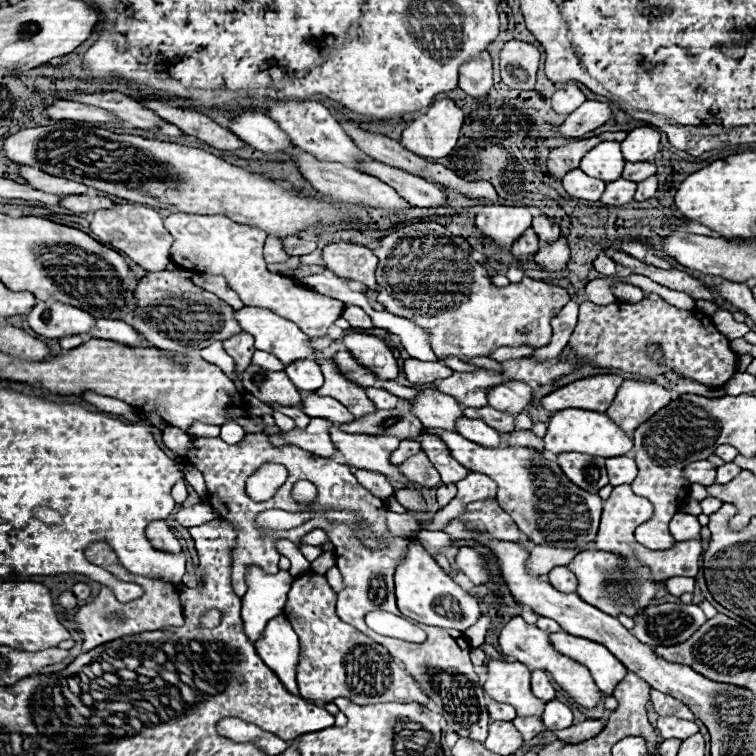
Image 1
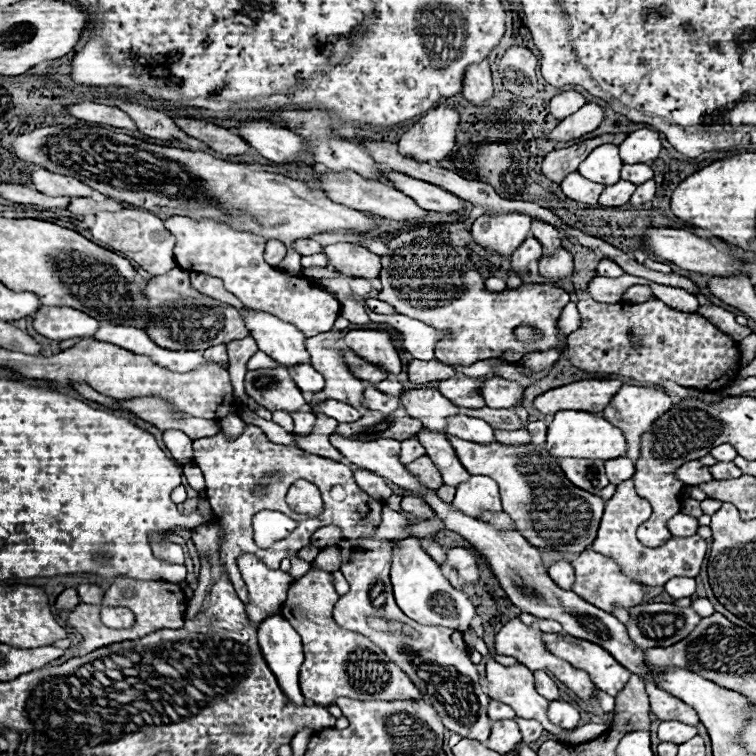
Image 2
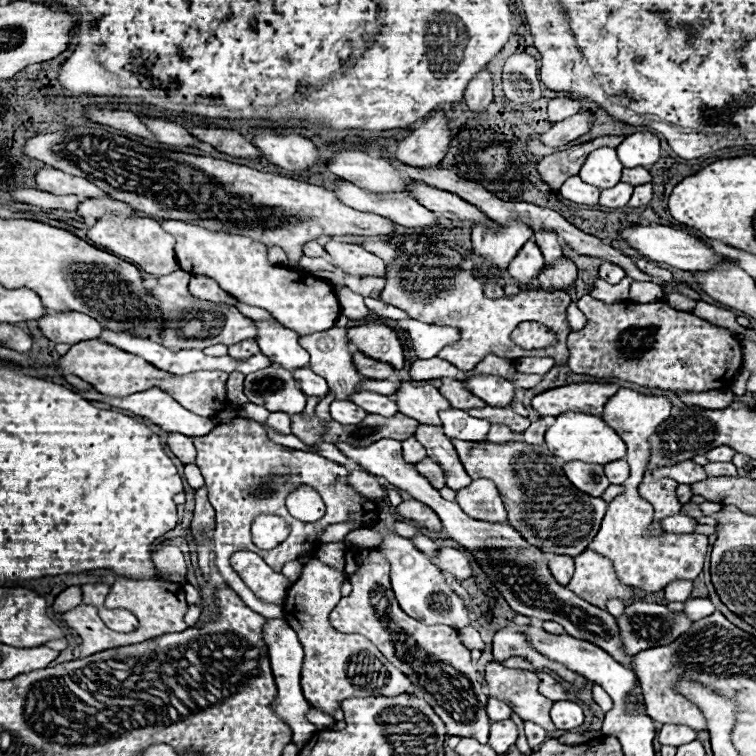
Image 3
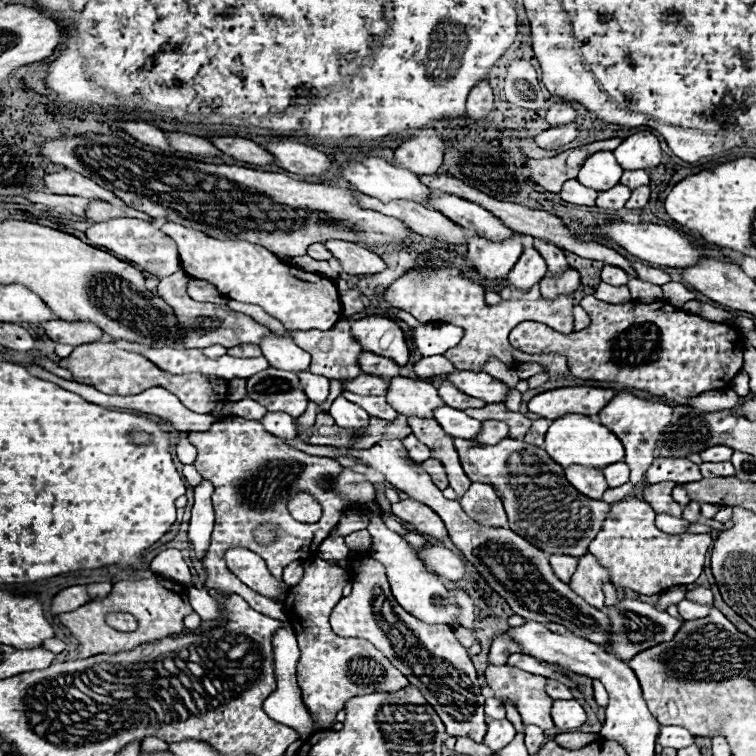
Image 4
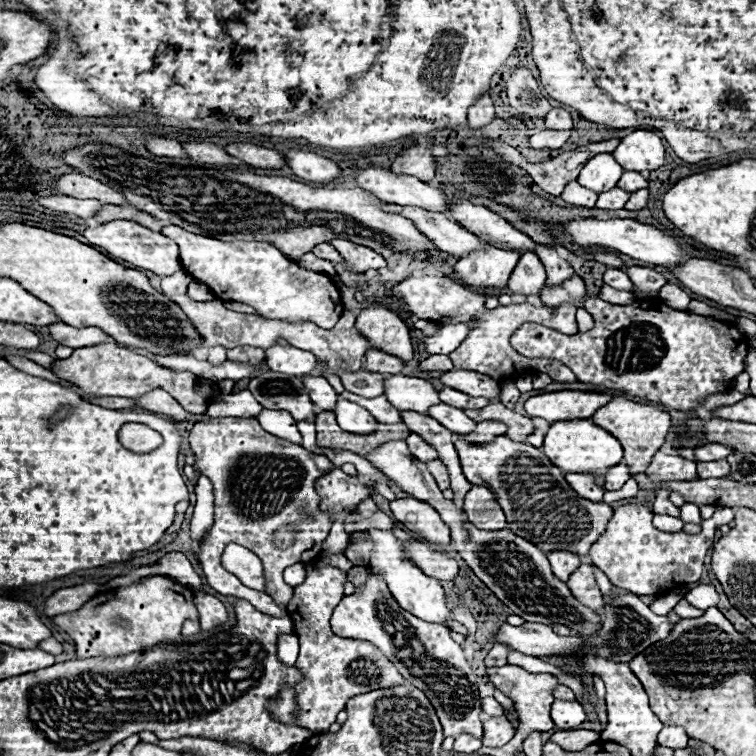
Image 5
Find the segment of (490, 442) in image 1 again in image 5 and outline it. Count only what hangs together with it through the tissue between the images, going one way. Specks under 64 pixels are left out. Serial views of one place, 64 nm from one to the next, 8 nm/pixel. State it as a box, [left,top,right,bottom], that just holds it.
[428,404,476,434]

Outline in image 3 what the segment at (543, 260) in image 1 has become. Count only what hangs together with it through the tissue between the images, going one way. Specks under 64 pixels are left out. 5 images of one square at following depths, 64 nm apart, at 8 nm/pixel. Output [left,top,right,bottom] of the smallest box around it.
[538,258,576,290]

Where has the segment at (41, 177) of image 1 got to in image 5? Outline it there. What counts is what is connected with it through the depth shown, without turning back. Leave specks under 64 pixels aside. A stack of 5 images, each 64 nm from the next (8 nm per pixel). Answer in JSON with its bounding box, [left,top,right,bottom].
[54,172,128,204]

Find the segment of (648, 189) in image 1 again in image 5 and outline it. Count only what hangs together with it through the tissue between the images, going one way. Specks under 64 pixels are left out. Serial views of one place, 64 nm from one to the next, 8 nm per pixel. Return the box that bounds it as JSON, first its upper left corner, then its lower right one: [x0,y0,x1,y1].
[626,188,648,210]

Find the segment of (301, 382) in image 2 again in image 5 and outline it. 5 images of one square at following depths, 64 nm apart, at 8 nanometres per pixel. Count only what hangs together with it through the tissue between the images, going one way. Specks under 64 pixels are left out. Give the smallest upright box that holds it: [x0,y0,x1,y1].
[302,376,338,412]

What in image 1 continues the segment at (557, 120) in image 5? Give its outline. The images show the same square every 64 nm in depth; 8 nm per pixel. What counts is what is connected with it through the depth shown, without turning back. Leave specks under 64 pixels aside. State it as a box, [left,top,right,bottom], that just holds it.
[552,84,586,114]

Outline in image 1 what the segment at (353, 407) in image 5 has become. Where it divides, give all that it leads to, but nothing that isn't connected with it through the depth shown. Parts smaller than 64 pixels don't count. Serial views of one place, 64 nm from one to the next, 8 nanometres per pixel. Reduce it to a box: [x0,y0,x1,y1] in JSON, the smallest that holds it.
[302,392,354,424]

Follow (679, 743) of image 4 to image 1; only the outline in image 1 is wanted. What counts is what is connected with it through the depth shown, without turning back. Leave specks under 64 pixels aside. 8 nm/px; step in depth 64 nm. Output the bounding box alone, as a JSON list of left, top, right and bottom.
[658,716,698,740]

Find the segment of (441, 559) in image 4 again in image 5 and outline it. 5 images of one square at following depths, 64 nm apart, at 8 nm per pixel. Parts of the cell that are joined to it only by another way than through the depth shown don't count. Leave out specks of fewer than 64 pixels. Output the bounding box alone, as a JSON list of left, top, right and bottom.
[406,542,460,580]

